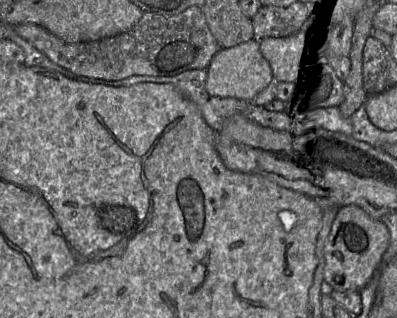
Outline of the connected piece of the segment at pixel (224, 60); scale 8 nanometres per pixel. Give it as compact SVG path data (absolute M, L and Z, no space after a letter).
M255 38L230 48L221 48L206 71L206 90L210 95L246 101L252 101L274 79L271 66L261 53L260 41Z

